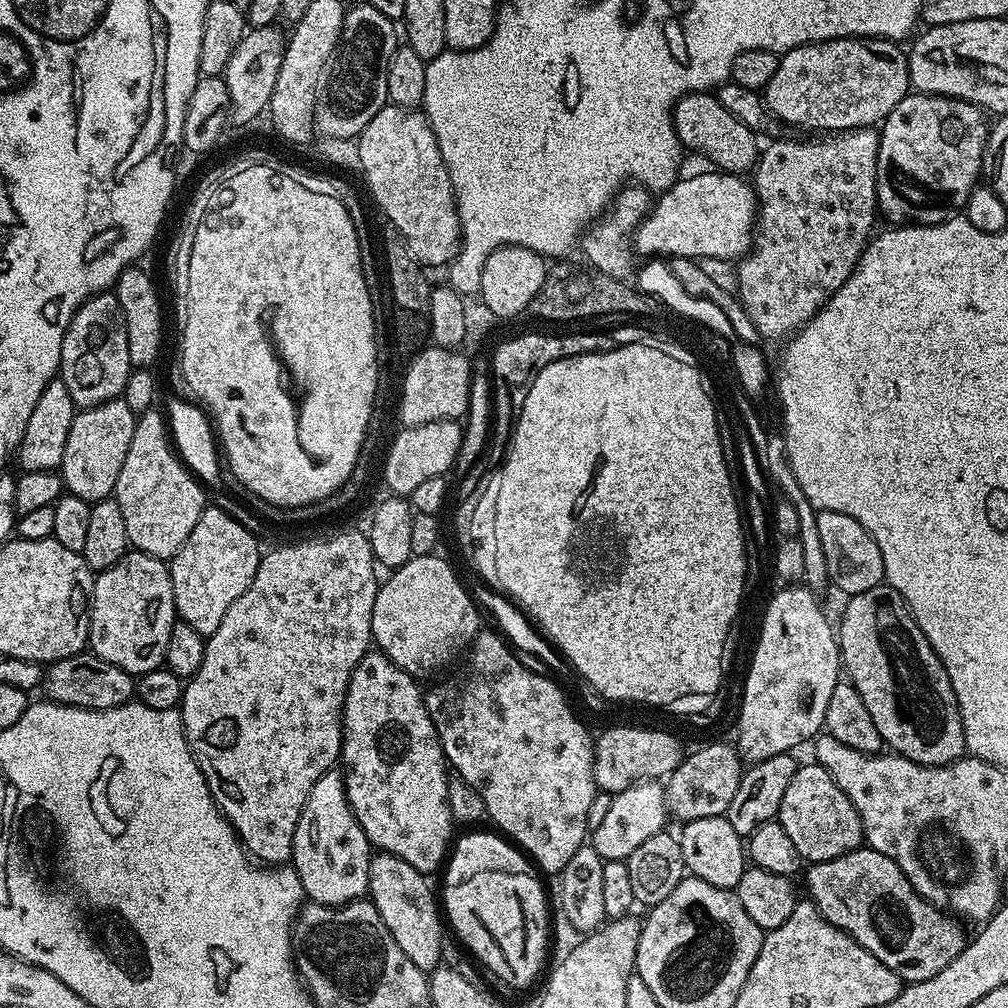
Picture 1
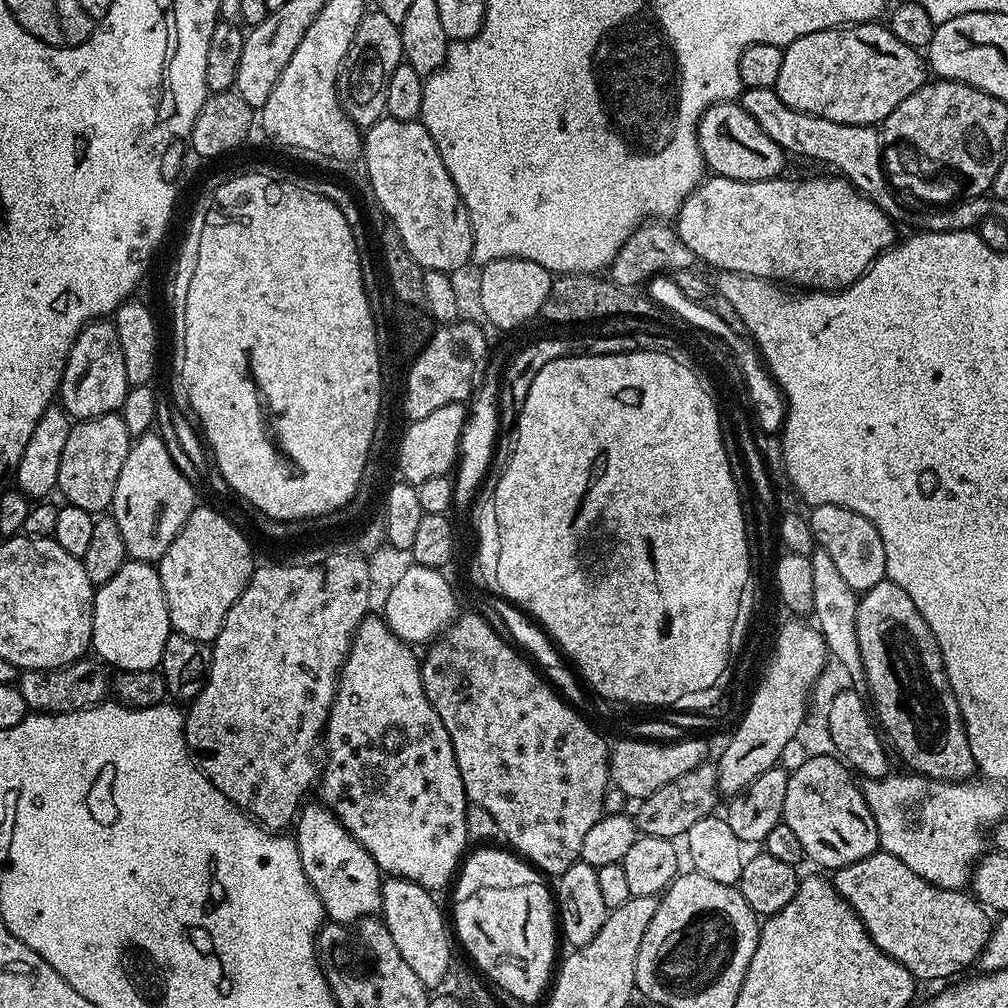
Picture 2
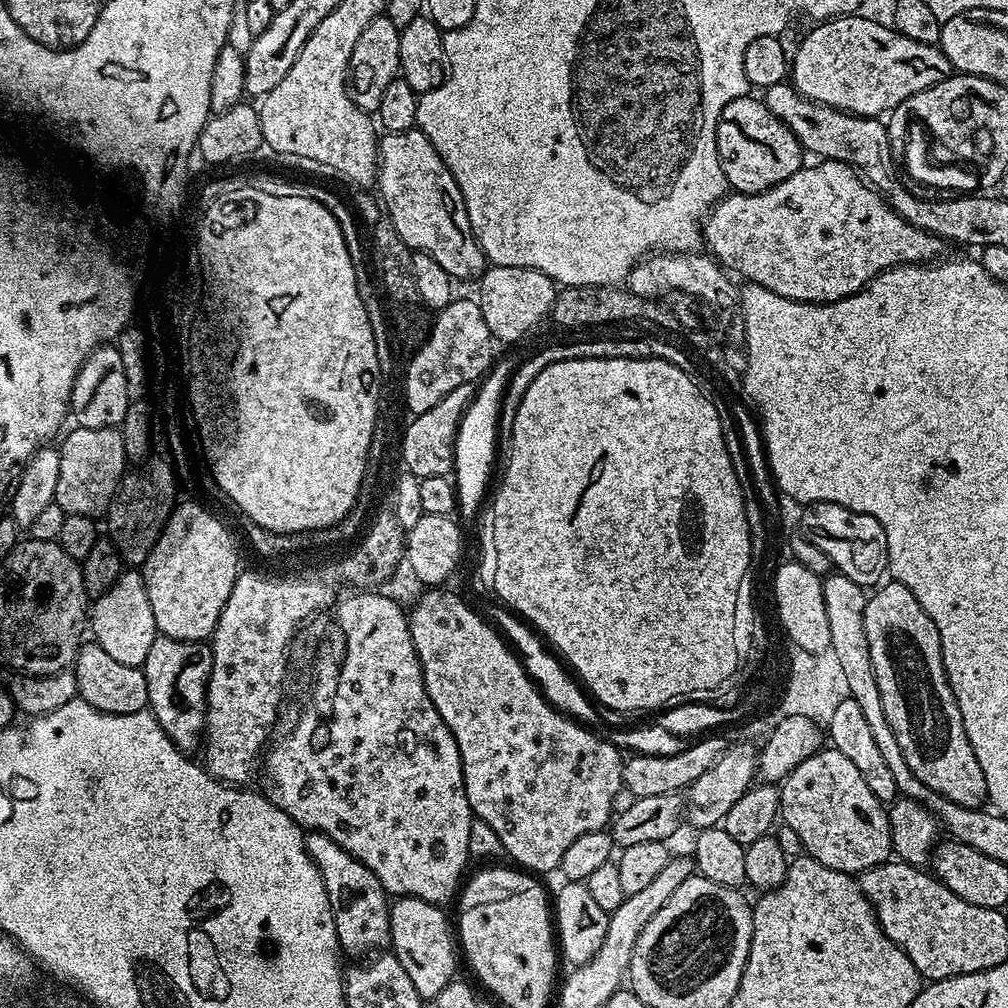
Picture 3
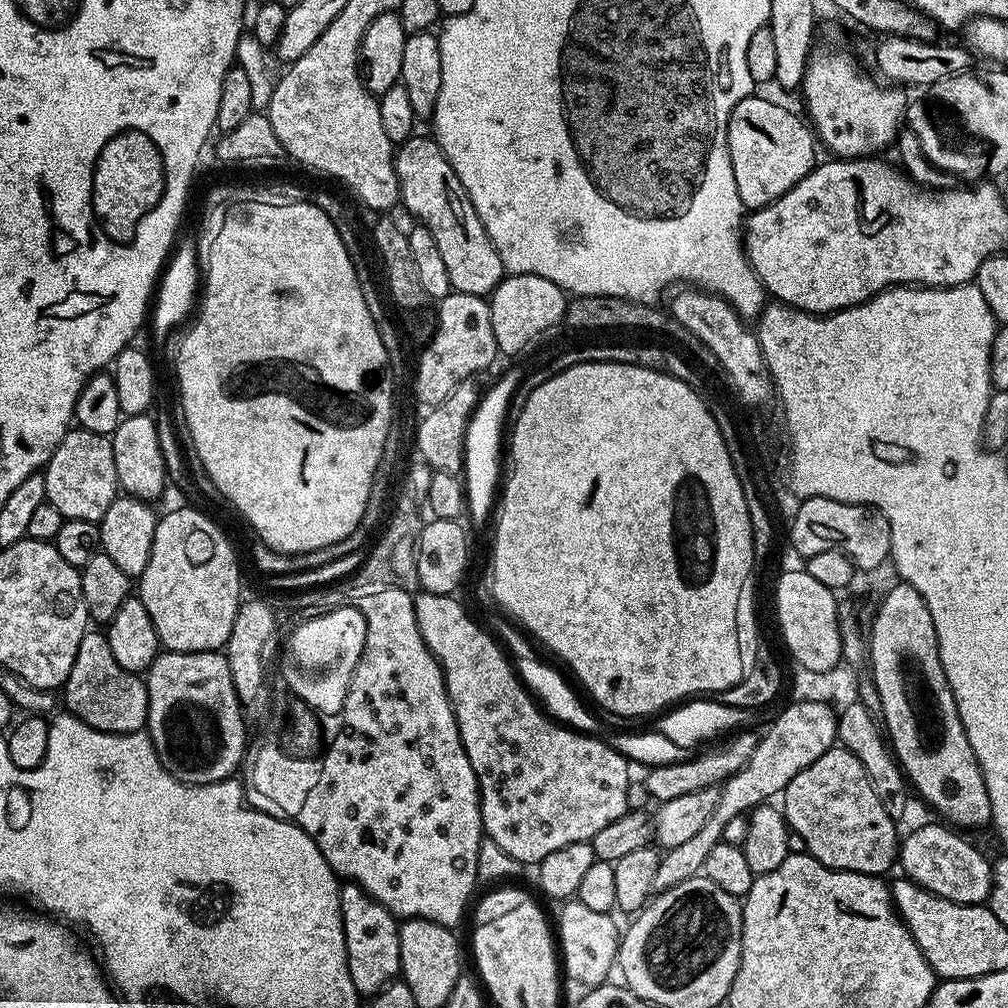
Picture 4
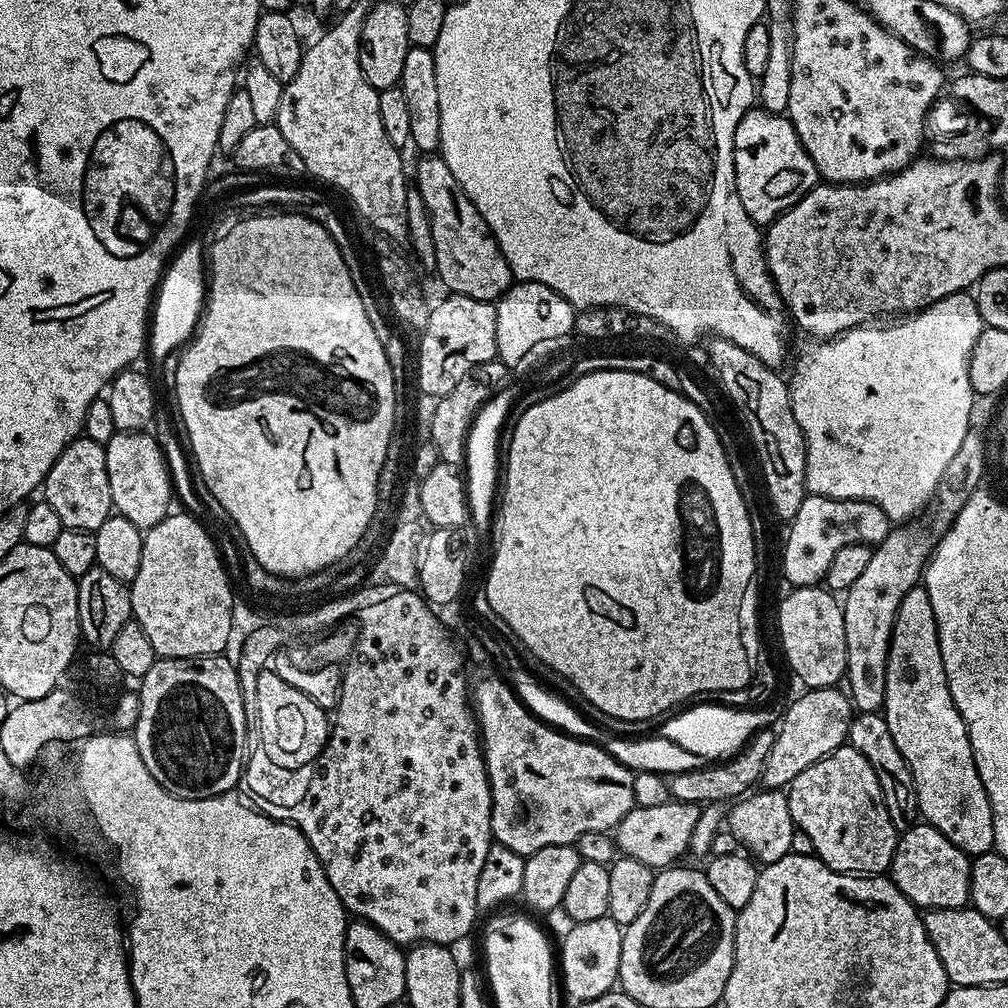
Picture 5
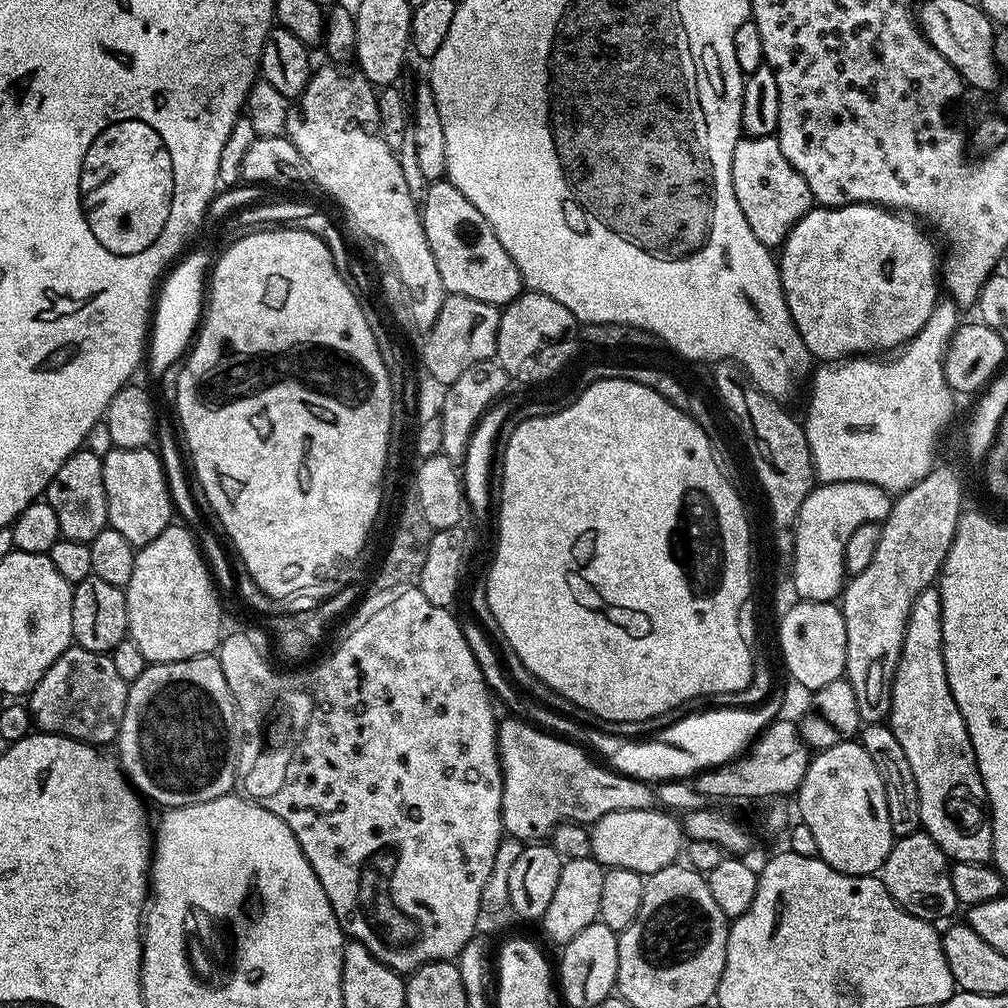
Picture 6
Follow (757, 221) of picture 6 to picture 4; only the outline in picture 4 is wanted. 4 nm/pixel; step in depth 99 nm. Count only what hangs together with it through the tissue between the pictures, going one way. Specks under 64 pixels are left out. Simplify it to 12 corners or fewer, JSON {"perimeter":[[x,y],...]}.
{"perimeter":[[753,94],[728,119],[745,209],[782,198],[818,163],[788,108]]}

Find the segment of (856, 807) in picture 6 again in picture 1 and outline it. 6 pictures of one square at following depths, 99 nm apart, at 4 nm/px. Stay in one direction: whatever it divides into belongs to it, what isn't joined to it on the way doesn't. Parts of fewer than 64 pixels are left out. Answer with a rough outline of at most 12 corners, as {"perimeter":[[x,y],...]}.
{"perimeter":[[801,763],[778,822],[812,864],[864,844],[838,782]]}

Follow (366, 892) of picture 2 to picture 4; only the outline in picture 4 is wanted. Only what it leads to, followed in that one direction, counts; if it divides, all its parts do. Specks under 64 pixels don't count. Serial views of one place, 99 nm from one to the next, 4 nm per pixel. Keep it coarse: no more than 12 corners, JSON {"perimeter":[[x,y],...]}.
{"perimeter":[[340,885],[350,978],[371,998],[400,976],[400,924]]}

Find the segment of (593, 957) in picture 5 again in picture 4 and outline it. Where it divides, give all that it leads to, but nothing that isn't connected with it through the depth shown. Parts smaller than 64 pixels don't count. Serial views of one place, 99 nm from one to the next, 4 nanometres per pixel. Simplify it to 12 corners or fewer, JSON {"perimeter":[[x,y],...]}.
{"perimeter":[[571,899],[560,912],[562,968],[583,986],[614,972],[621,929]]}

